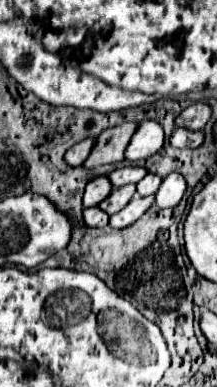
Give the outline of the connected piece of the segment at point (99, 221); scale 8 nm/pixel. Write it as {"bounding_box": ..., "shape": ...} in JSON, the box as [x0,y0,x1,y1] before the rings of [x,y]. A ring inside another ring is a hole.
{"bounding_box":[83,207,109,227],"shape":[[[89,207],[83,211],[83,219],[89,227],[105,227],[109,225],[109,215],[103,213],[103,209],[99,207]]]}

